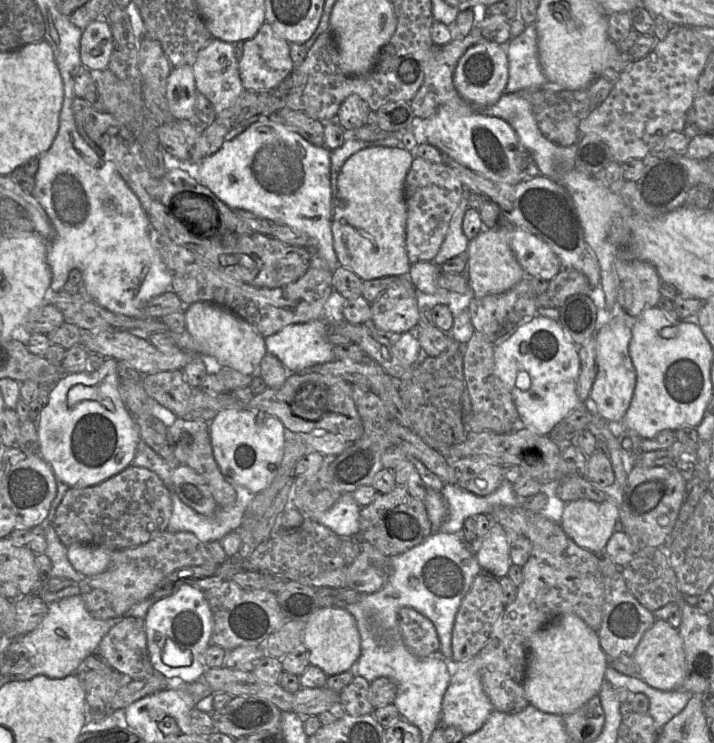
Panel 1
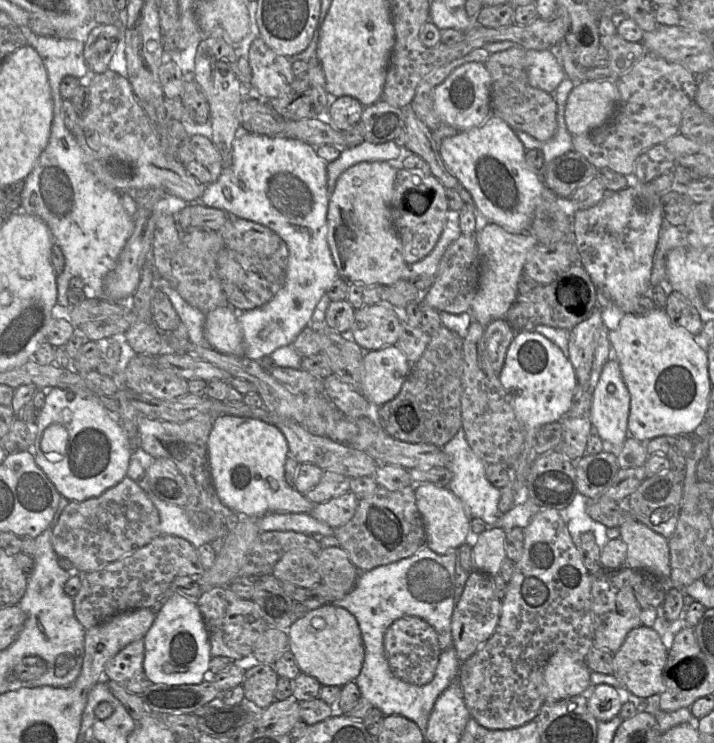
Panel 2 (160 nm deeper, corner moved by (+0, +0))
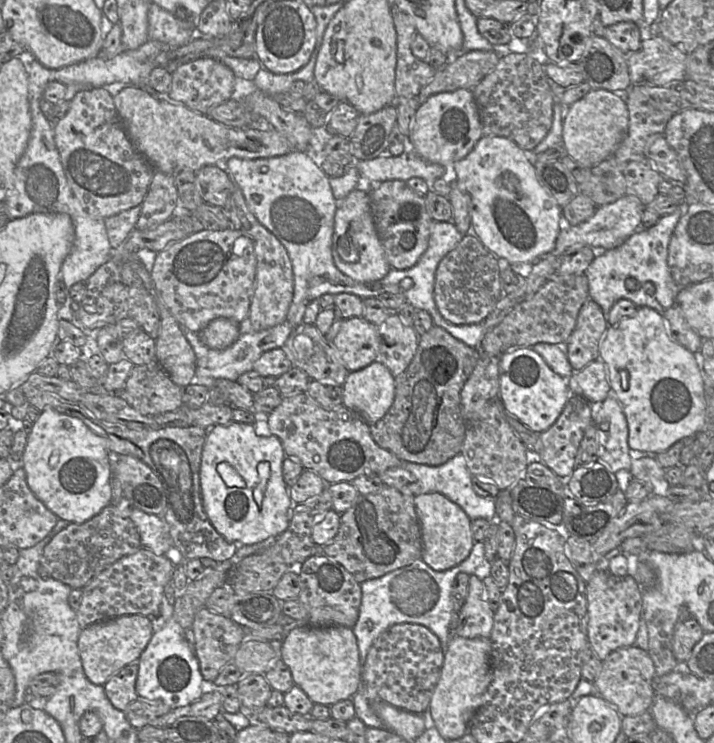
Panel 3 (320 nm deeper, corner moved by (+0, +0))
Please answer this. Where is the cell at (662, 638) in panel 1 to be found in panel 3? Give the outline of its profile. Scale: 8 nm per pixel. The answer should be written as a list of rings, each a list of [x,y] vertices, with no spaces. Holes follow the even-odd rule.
[[[635,645],[612,652],[594,681],[598,694],[611,703],[622,717],[649,711],[655,699],[655,667],[647,650]]]

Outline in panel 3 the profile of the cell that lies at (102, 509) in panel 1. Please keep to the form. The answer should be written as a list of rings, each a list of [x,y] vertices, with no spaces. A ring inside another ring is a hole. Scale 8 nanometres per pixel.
[[[110,504],[90,520],[81,524],[69,523],[58,532],[43,550],[39,574],[71,588],[83,589],[112,563],[137,552],[141,547],[140,535],[133,521],[118,514],[117,507]]]

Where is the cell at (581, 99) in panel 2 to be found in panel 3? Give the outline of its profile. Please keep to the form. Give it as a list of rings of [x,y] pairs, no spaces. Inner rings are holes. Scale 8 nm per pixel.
[[[592,89],[566,108],[562,137],[564,154],[579,166],[592,168],[613,156],[626,136],[628,124],[629,113],[623,95],[604,89]]]

